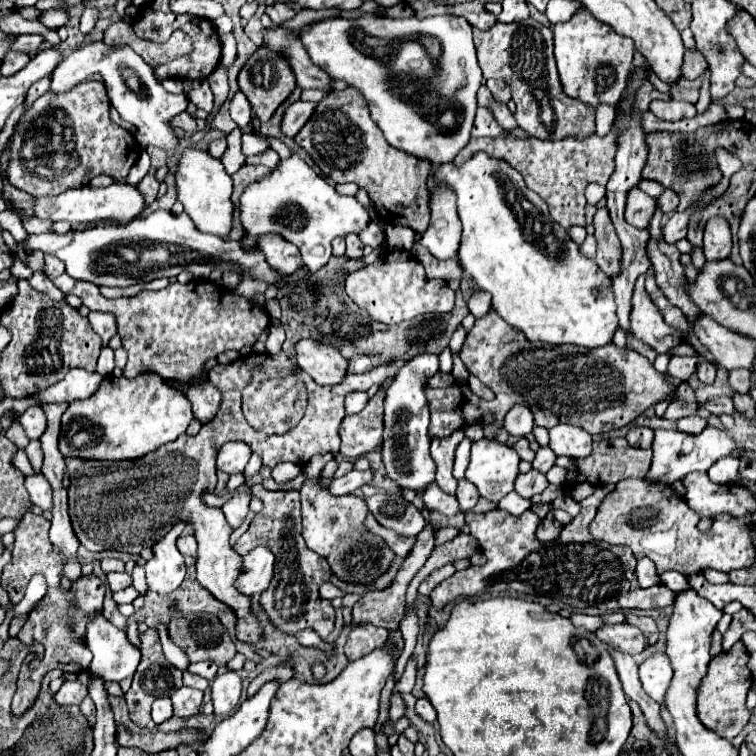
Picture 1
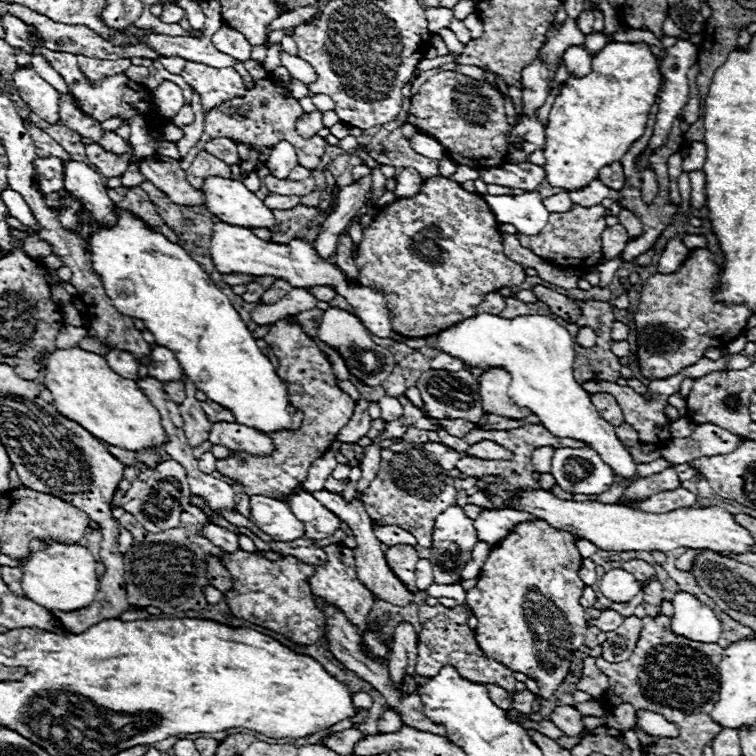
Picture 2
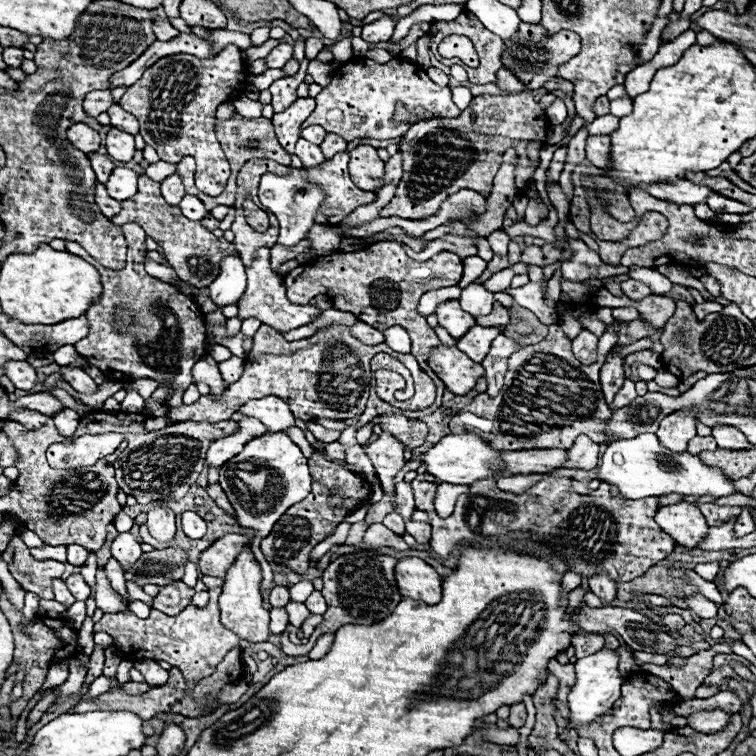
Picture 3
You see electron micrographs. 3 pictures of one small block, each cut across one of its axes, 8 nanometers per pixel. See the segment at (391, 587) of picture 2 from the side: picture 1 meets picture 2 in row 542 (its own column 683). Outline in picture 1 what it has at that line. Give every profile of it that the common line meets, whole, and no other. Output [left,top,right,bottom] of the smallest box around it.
[668,356,698,380]

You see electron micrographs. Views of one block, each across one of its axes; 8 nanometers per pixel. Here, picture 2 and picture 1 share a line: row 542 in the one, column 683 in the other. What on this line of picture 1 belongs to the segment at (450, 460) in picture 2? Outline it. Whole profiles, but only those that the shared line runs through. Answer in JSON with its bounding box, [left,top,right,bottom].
[678,416,706,434]

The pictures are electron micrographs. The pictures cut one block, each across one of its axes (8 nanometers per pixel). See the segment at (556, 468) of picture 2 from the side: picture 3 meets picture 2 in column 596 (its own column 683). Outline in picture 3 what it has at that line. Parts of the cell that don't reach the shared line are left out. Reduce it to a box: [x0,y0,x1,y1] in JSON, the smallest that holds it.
[598,432,734,500]

